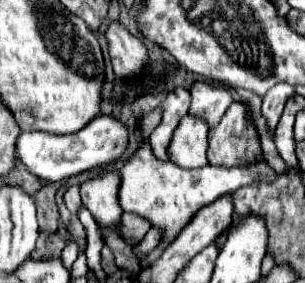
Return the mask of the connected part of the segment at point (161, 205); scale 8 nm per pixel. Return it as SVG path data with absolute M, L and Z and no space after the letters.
M157 107L151 114L143 115L139 127L143 140L139 143L139 149L133 157L127 159L127 163L121 167L121 185L119 185L119 205L125 213L137 213L145 219L149 219L153 225L161 227L165 231L165 241L173 241L175 235L187 225L187 221L193 217L195 211L199 211L203 205L209 205L223 193L237 191L245 185L253 183L273 183L277 179L277 173L267 165L247 165L247 167L215 167L205 165L201 169L181 169L171 161L161 161L153 155L149 136L161 120L161 108Z

